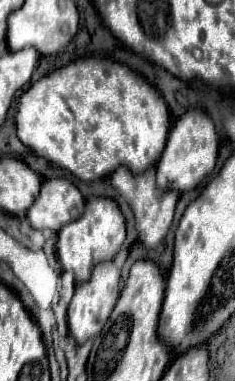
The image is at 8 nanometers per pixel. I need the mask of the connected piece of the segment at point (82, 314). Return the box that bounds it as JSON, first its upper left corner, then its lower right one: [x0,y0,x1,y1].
[68,263,120,345]

